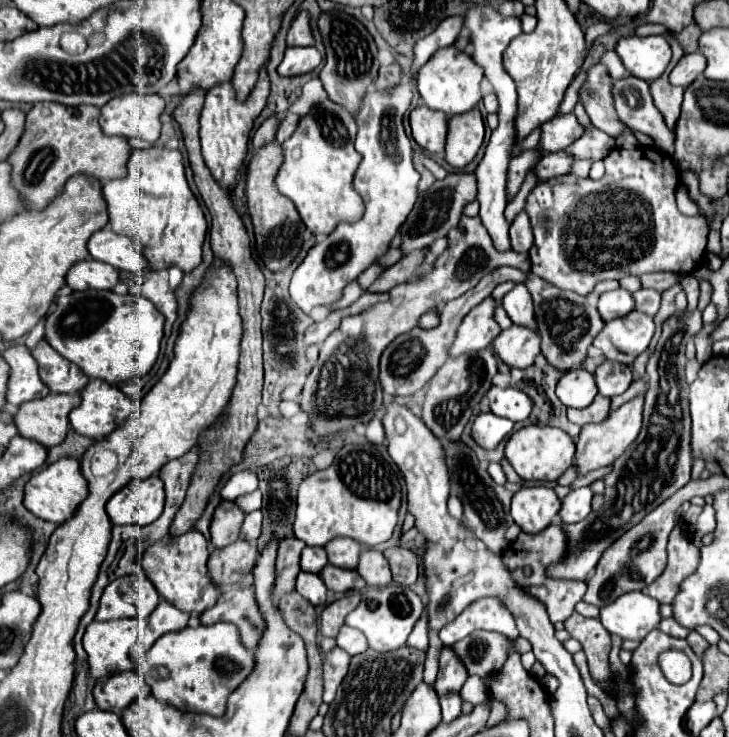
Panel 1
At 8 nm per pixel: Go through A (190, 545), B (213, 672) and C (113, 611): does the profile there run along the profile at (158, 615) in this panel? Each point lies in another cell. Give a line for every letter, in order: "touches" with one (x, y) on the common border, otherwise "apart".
A: touches (175, 606)
B: touches (168, 633)
C: touches (155, 608)

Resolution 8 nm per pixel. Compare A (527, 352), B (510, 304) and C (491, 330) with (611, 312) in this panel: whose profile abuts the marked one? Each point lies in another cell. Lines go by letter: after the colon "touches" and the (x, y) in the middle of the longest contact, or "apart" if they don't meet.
A: apart
B: apart
C: apart

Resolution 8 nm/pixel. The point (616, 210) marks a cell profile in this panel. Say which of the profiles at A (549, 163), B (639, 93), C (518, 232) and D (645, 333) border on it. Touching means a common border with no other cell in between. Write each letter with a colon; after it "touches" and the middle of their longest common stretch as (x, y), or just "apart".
A: touches (554, 177)
B: touches (662, 151)
C: touches (532, 229)
D: apart

